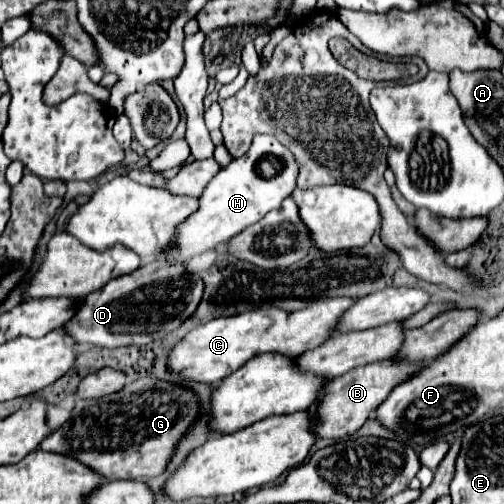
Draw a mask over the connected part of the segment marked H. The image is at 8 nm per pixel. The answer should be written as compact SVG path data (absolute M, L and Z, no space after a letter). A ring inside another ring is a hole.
M255 135L249 151L243 157L233 159L227 167L223 167L205 187L199 211L195 211L185 223L179 225L177 247L169 249L165 257L169 261L189 261L193 255L219 249L231 237L235 237L249 225L263 219L269 211L279 207L283 199L291 197L291 193L297 187L297 175L299 175L299 165L295 161L295 155L287 147L283 147L271 135ZM267 155L275 155L281 161L281 171L271 177L263 177L257 173L257 165Z

